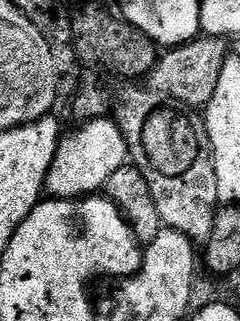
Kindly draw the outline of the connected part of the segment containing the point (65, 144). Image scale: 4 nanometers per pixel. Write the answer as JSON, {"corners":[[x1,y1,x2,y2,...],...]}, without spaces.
{"corners":[[113,118,91,119,78,125,75,131,61,136,56,149,56,157,50,166,44,188,47,196,56,199,81,199,101,192,108,177,116,169,127,166,130,150,124,141,124,133]]}

